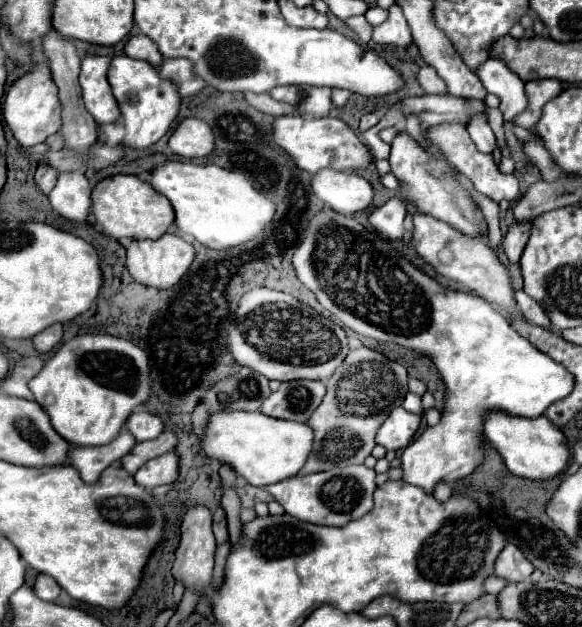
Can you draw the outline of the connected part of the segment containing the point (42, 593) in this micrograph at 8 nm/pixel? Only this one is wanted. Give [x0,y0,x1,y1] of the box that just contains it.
[35,574,61,602]

